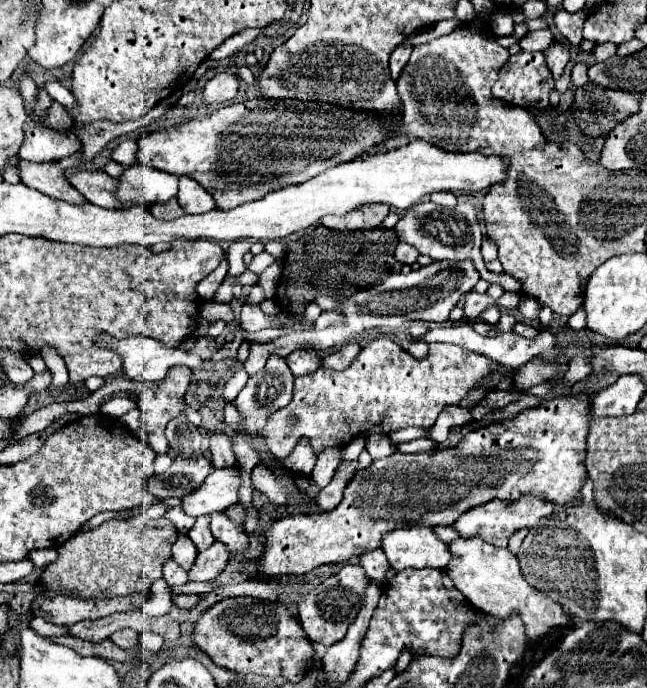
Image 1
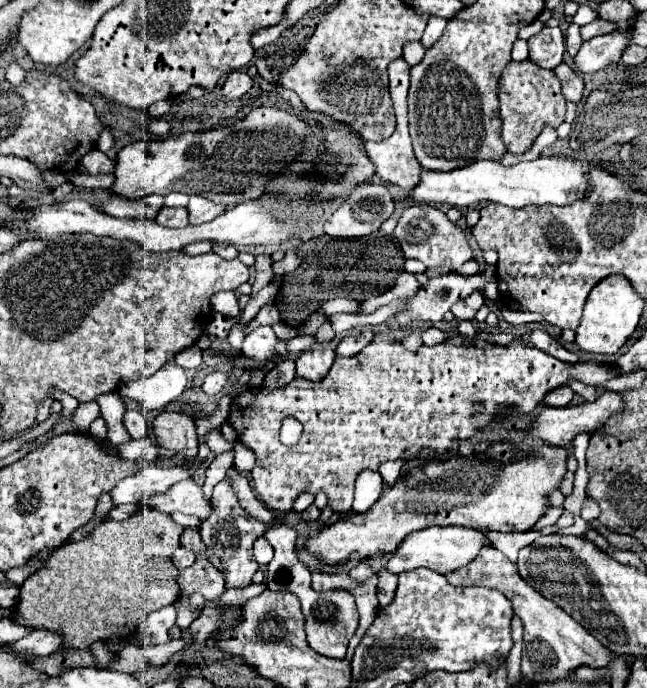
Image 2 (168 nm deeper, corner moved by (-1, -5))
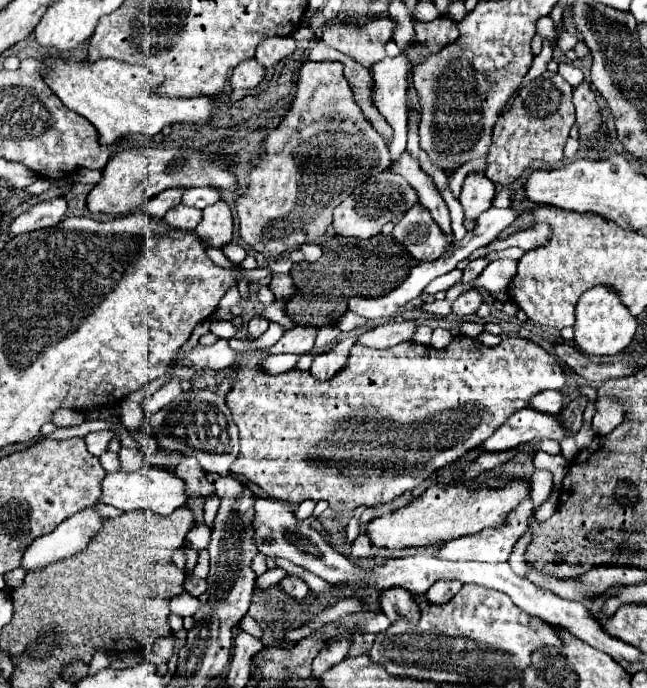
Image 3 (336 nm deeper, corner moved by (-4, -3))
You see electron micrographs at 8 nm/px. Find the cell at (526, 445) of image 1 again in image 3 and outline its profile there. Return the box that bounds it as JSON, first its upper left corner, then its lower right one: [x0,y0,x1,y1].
[368,482,530,550]

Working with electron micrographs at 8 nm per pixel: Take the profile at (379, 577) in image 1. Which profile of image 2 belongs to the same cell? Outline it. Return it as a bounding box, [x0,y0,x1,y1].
[377,568,397,608]

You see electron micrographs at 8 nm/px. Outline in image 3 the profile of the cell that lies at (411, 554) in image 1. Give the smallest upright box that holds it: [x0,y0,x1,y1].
[436,498,534,562]

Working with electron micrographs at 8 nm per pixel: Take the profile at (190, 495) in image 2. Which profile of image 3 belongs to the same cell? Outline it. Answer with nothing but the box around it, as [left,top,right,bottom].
[98,468,186,516]

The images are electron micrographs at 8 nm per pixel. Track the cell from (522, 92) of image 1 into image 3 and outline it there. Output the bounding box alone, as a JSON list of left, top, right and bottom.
[486,72,574,184]

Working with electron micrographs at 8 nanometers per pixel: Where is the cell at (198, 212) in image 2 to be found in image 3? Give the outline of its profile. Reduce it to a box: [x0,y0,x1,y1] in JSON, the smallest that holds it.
[194,200,234,248]

